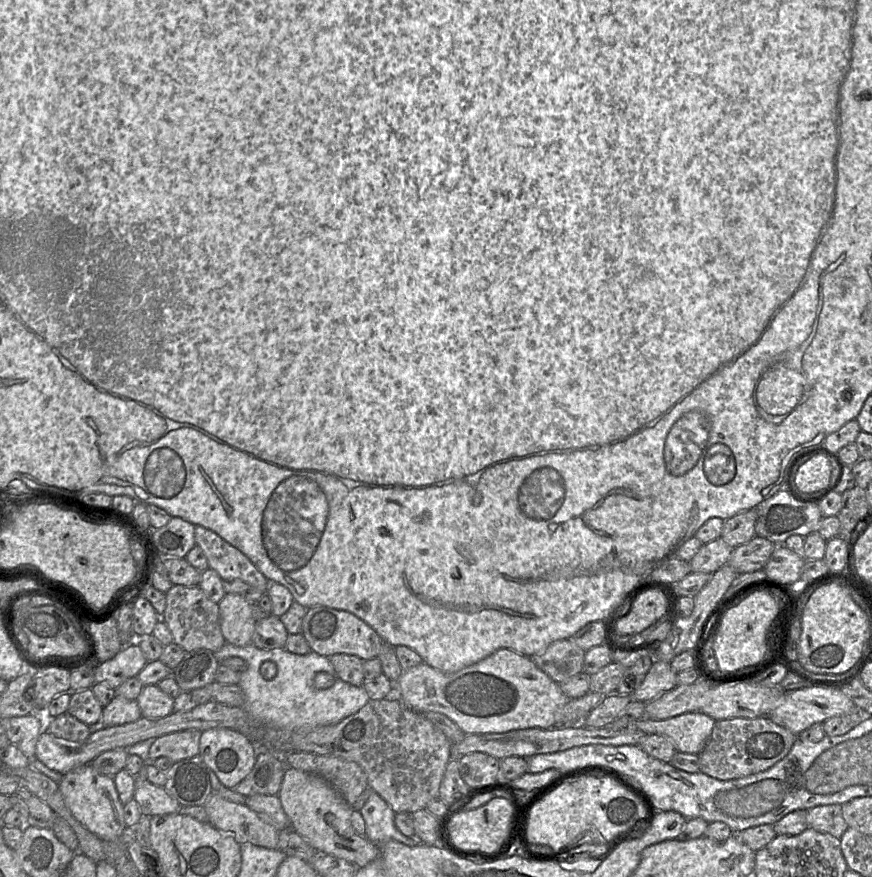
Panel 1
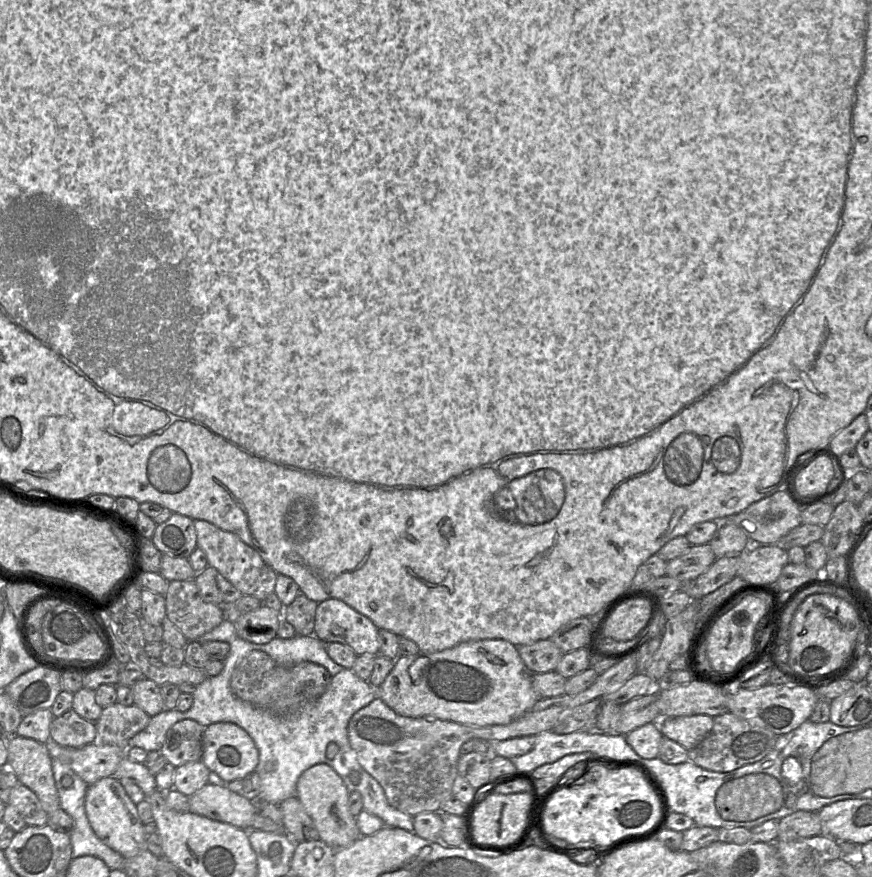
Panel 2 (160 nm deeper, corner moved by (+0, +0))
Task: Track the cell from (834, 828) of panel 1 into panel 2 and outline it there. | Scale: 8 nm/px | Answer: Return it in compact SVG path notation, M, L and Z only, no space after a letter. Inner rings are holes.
M799 810L780 819L777 840L793 841L823 834L818 812Z

